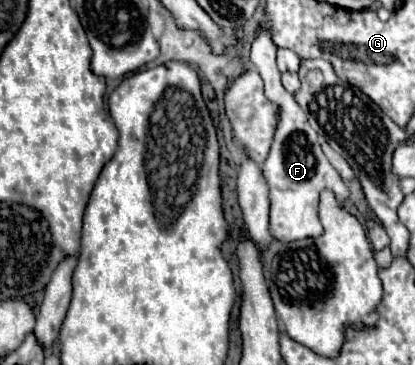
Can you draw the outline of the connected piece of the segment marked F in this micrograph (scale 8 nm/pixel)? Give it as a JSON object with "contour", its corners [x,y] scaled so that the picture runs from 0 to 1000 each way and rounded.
{"contour":[[[634,74],[610,107],[605,173],[639,222],[639,266],[653,271],[653,282],[663,282],[672,299],[672,342],[663,353],[648,430],[639,436],[629,468],[648,507],[648,545],[653,545],[648,627],[667,660],[701,666],[735,649],[769,649],[778,638],[778,622],[764,595],[764,556],[769,556],[773,518],[807,523],[807,534],[831,567],[841,567],[846,551],[841,551],[836,507],[778,425],[773,397],[764,386],[764,364],[749,353],[730,299],[716,288],[706,260],[682,244],[677,205],[663,173],[663,140],[667,129],[653,112],[648,85]]]}

